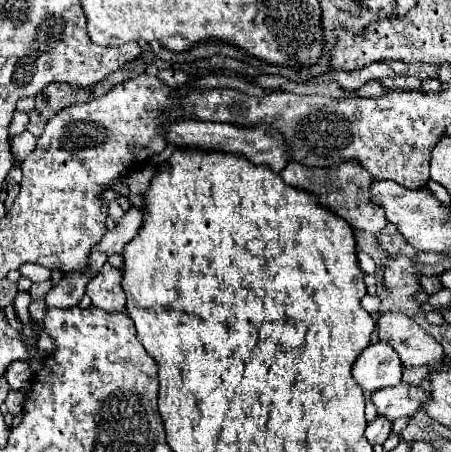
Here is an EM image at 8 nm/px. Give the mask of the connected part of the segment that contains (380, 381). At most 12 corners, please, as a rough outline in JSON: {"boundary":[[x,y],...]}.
{"boundary":[[375,342],[353,364],[365,394],[397,386],[401,360]]}

